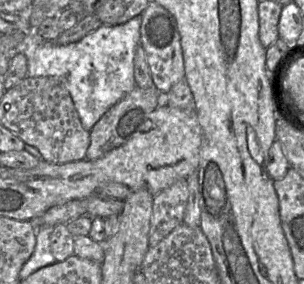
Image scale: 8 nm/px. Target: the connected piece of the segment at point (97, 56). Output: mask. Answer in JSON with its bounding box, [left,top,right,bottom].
[20,16,142,131]

